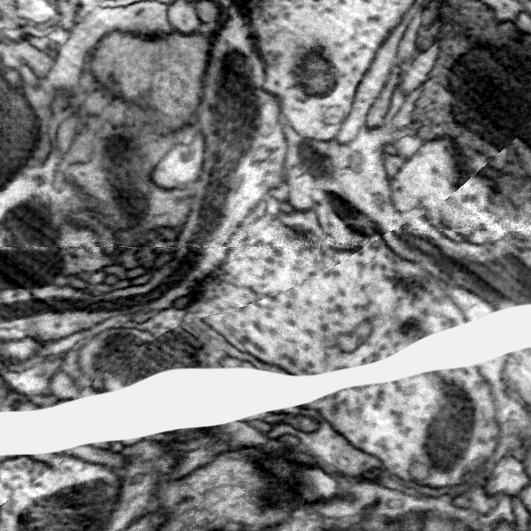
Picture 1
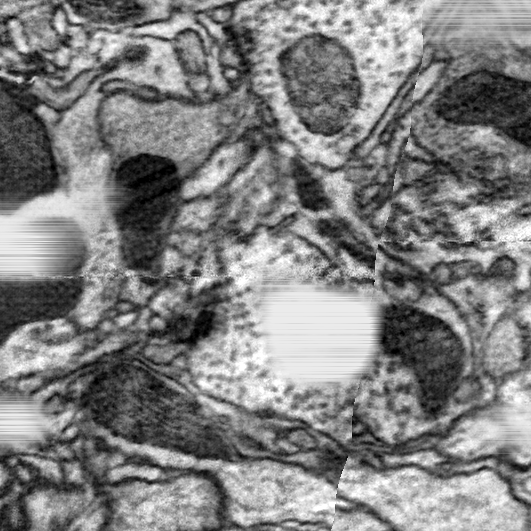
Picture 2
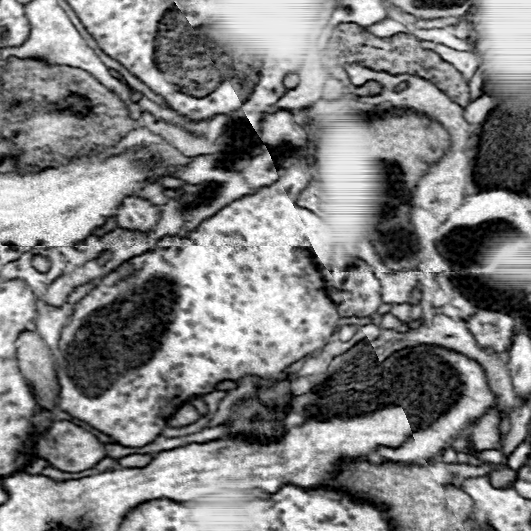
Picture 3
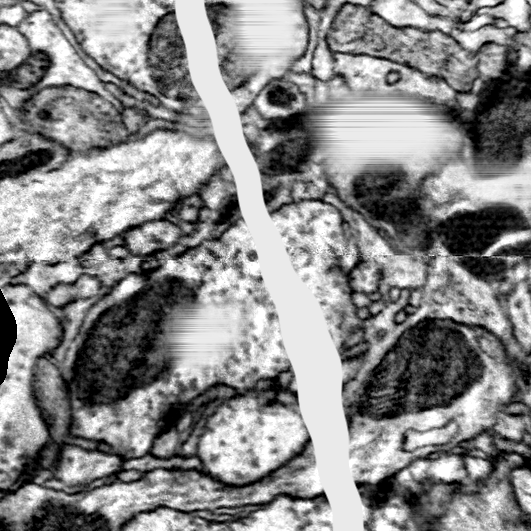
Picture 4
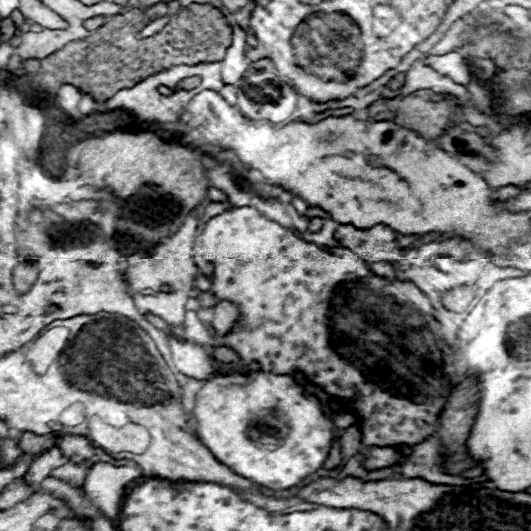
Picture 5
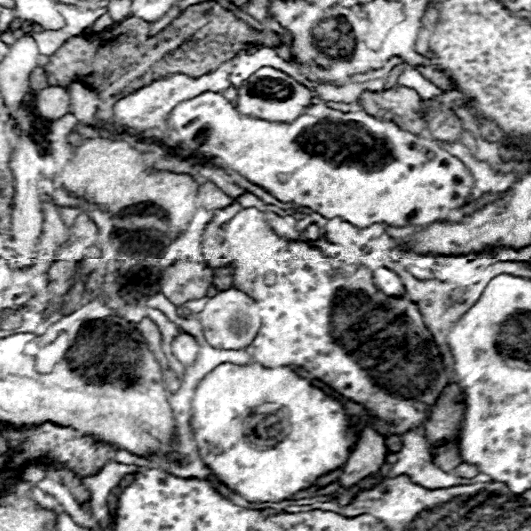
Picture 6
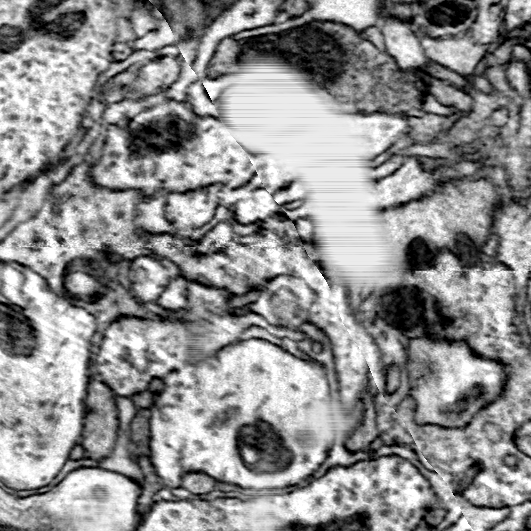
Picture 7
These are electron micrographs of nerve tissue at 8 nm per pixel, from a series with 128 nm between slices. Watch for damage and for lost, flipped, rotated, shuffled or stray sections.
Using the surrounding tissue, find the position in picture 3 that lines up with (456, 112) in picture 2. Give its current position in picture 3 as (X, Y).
(70, 117)

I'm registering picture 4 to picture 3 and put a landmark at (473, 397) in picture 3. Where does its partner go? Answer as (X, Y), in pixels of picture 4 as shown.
(480, 381)

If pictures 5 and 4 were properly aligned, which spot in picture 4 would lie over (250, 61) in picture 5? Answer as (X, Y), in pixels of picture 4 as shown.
(295, 57)

